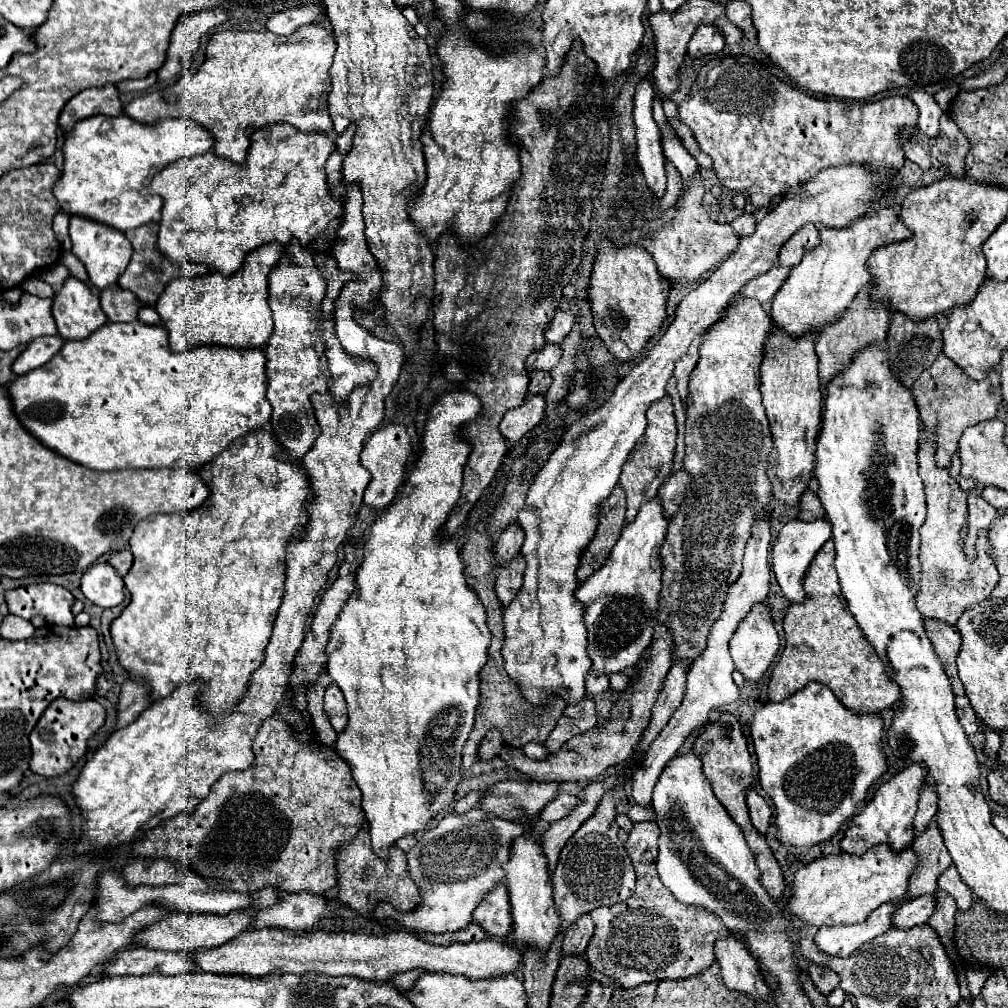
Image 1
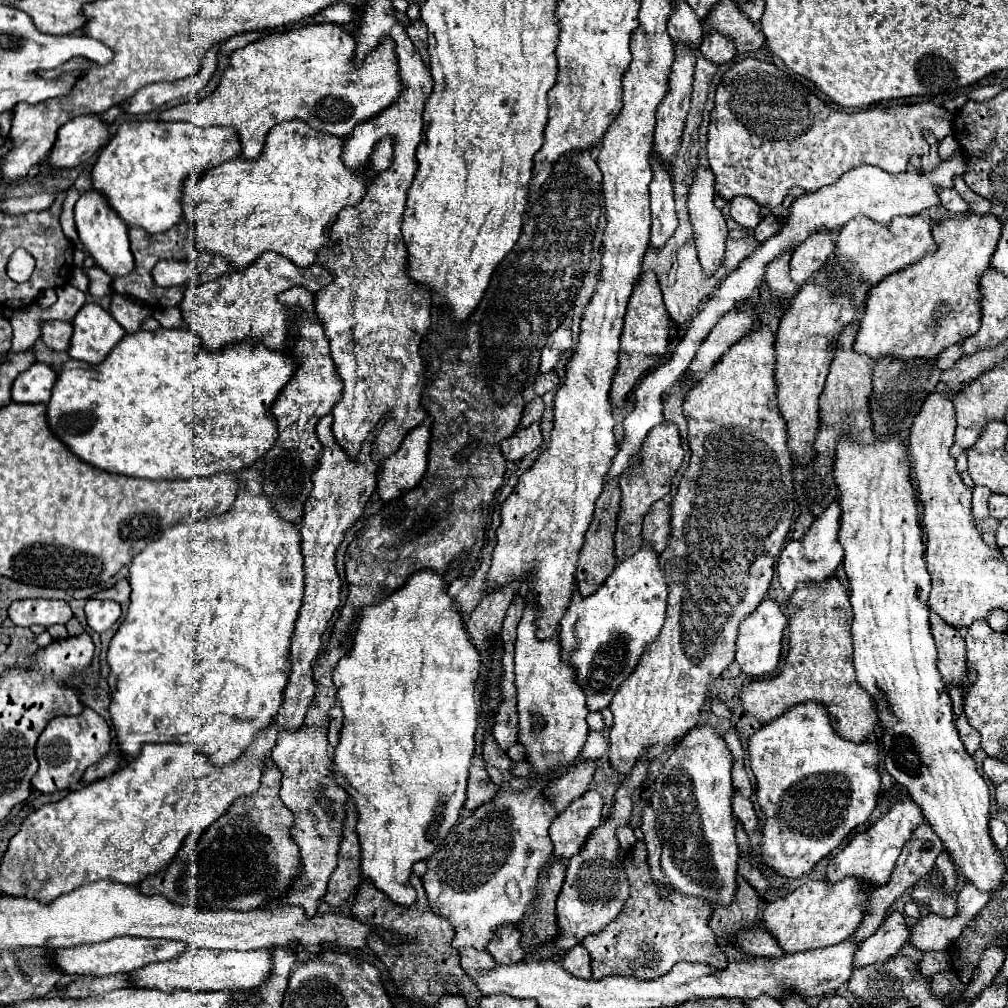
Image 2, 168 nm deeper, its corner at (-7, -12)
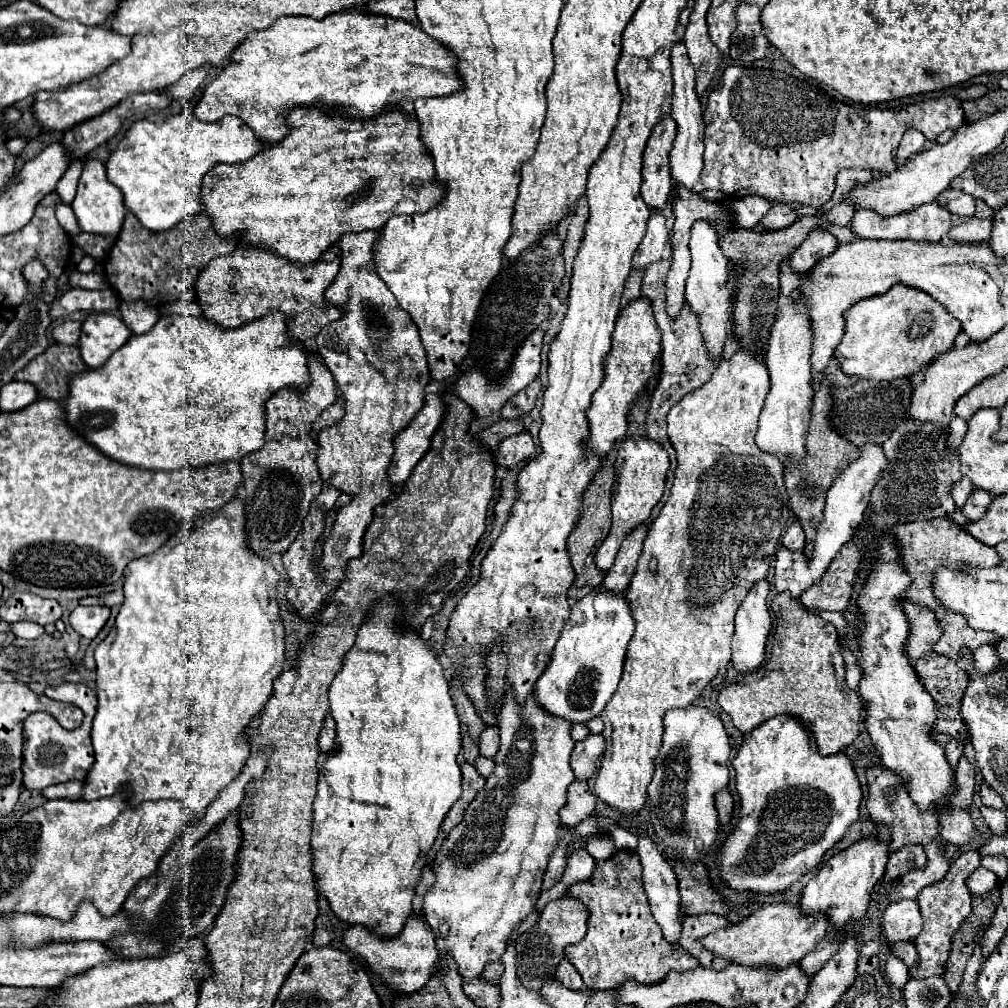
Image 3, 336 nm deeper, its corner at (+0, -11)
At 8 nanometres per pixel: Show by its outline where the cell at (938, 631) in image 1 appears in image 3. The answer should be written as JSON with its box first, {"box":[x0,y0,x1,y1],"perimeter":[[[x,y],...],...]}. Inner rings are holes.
{"box":[901,601,941,659],"perimeter":[[[903,601],[901,607],[911,627],[911,635],[907,637],[909,659],[921,659],[931,655],[935,641],[941,637],[941,627],[935,613],[909,601]]]}

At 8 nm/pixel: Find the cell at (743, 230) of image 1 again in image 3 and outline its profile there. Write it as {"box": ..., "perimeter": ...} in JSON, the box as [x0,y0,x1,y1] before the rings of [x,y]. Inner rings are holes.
{"box":[761,203,799,231],"perimeter":[[[773,203],[771,211],[763,217],[761,225],[767,231],[777,231],[777,229],[783,229],[783,227],[795,223],[797,219],[799,219],[799,215],[795,213],[793,207],[789,207],[787,203]]]}

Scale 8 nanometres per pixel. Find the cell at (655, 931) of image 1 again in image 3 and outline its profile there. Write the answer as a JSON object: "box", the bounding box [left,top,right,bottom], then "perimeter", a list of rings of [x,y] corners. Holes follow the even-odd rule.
{"box":[565,851,699,991],"perimeter":[[[617,851],[611,859],[597,861],[591,877],[587,881],[573,883],[565,895],[567,893],[585,901],[589,911],[585,939],[565,949],[565,957],[579,971],[587,989],[607,991],[615,989],[623,981],[655,985],[673,969],[687,971],[699,967],[699,961],[687,955],[687,951],[681,947],[673,949],[665,943],[661,927],[655,923],[643,891],[641,861],[635,851]]]}

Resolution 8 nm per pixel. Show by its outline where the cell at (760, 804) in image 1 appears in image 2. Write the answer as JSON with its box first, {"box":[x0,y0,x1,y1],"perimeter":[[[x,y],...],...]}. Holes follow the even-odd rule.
{"box":[732,794,758,834],"perimeter":[[[734,794],[734,798],[732,798],[732,810],[734,810],[734,814],[738,816],[738,820],[742,822],[744,830],[748,834],[754,834],[758,830],[758,814],[754,810],[754,804],[748,798],[744,798],[740,794]]]}

